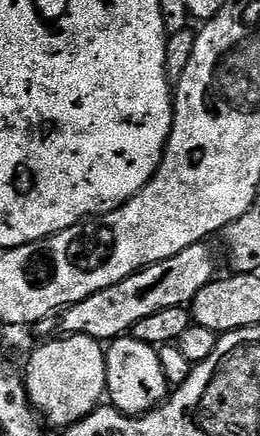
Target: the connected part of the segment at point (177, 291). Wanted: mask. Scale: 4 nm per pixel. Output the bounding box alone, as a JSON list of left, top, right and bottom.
[59,244,217,340]

